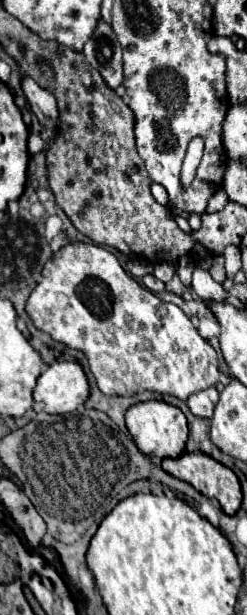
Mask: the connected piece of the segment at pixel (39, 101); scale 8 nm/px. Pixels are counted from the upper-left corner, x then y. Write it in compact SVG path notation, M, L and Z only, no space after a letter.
M30 75L22 77L22 91L32 107L32 113L42 121L42 115L46 115L46 127L50 131L56 131L56 119L58 119L58 111L56 111L56 99L52 93L48 93L46 89L42 89Z

